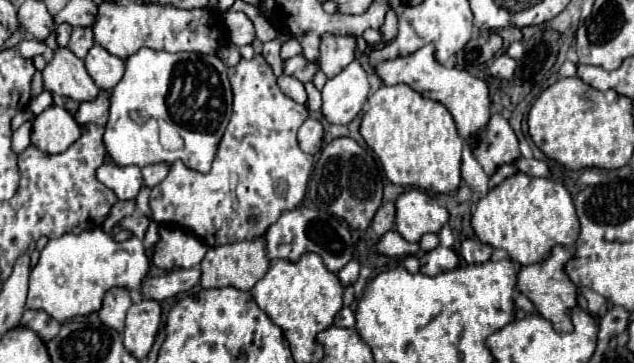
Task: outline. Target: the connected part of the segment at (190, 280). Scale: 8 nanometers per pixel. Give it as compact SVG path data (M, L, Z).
M188 268L188 270L174 270L168 272L164 276L146 276L142 280L140 292L144 298L152 298L152 300L166 300L172 298L180 292L188 292L190 288L194 288L200 280L200 268Z

